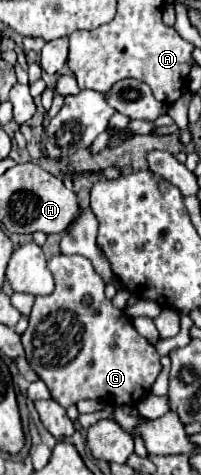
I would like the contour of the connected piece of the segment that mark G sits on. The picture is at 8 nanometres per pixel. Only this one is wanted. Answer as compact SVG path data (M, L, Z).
M58 254L48 262L54 276L56 290L50 296L38 296L32 306L28 328L22 334L22 346L26 360L40 380L48 386L50 396L64 408L78 400L100 400L106 404L138 404L152 388L160 374L160 356L154 346L142 338L132 320L104 296L104 280L92 270L88 258Z

